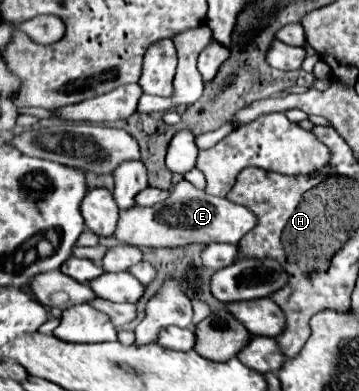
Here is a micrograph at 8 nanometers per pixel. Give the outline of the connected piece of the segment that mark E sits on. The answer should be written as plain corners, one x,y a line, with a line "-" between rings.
180,180
174,184
166,202
160,202
152,208
132,206
130,210
120,210
120,220
114,230
114,238
124,238
118,242
132,244
132,246
148,246
148,248
176,248
190,242
198,244
212,244
212,242
226,242
238,244
244,234
248,234
256,226
256,216
226,198
210,196
204,190
196,190
190,182

